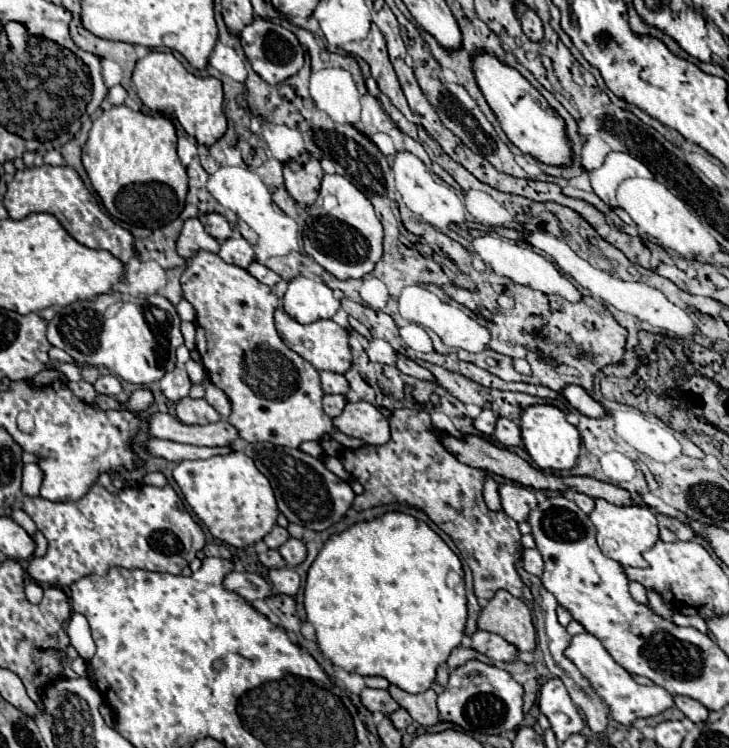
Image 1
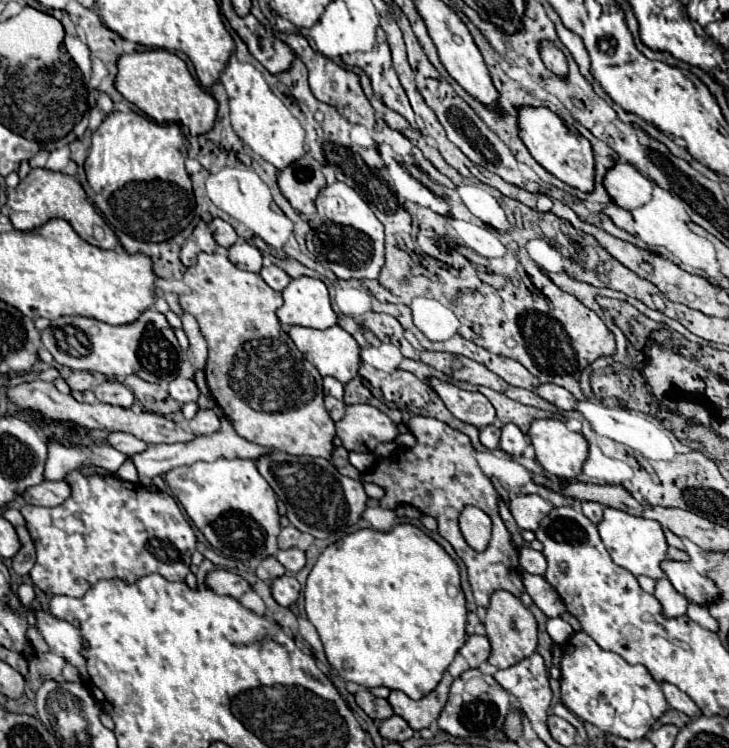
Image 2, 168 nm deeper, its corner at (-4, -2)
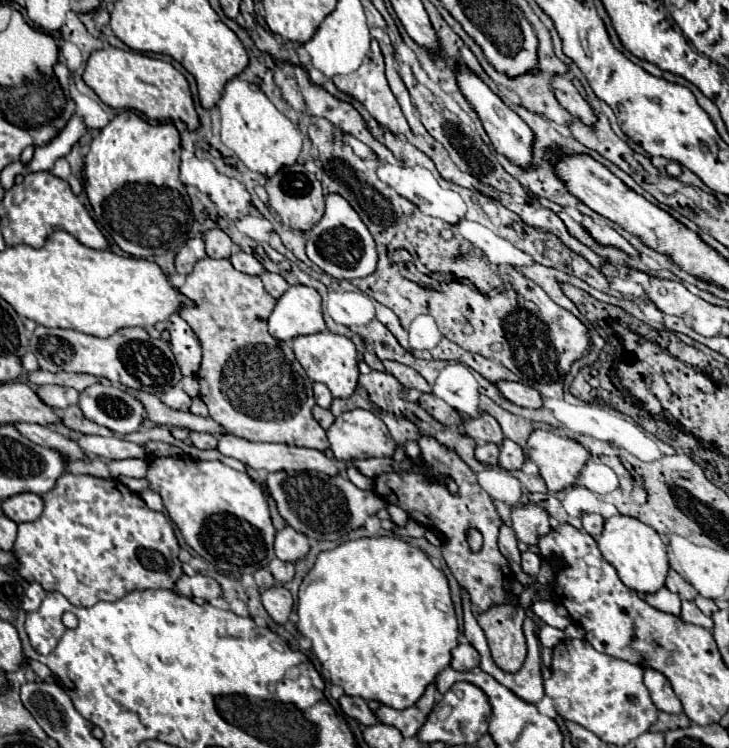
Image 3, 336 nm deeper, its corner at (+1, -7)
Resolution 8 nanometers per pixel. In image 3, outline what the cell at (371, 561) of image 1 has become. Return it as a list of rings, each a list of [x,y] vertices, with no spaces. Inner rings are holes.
[[[395,536],[359,538],[359,540],[339,544],[333,550],[321,552],[315,560],[315,566],[303,578],[301,588],[299,588],[299,622],[297,622],[297,628],[303,636],[307,636],[311,640],[315,656],[319,658],[319,662],[331,674],[331,682],[341,686],[345,690],[345,694],[361,696],[365,700],[379,700],[381,704],[387,704],[387,706],[397,708],[397,710],[403,710],[403,708],[409,708],[409,706],[417,704],[417,700],[425,694],[427,686],[431,682],[435,682],[437,674],[443,668],[449,666],[451,650],[459,644],[459,640],[457,640],[459,638],[459,624],[457,624],[455,608],[453,608],[453,602],[451,602],[451,594],[449,594],[449,582],[447,582],[445,574],[431,564],[431,560],[427,558],[427,554],[423,550],[419,550],[415,546],[409,546],[405,540],[395,538]]]

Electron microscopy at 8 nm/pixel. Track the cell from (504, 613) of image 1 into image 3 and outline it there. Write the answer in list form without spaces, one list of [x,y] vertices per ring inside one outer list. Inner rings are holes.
[[[497,604],[497,606],[491,606],[487,612],[479,614],[477,622],[487,636],[487,644],[489,644],[495,664],[505,672],[517,672],[527,656],[527,642],[525,642],[525,632],[523,632],[525,610],[513,604]]]

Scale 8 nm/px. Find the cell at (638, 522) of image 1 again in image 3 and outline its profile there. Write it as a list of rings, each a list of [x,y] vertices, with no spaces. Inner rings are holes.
[[[617,514],[609,520],[605,520],[605,528],[603,528],[601,536],[597,538],[597,544],[599,544],[603,558],[611,566],[615,566],[615,570],[625,586],[647,594],[647,592],[657,592],[665,584],[665,576],[669,570],[667,546],[663,544],[659,534],[651,526],[643,524],[641,520],[623,516],[623,514]]]

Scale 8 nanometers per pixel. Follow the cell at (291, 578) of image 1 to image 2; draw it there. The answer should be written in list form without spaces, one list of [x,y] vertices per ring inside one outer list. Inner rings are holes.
[[[286,573],[286,575],[272,581],[272,597],[278,605],[290,607],[296,603],[298,595],[300,595],[300,583],[296,581],[294,575]]]

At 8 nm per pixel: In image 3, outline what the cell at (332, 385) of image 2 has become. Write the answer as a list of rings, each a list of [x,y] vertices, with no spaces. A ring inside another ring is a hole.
[[[313,384],[313,392],[315,392],[315,400],[317,400],[319,406],[323,406],[323,408],[331,406],[333,396],[331,396],[331,390],[325,384]]]

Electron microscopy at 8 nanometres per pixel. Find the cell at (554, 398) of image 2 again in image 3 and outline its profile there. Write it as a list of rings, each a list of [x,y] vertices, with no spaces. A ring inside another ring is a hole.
[[[499,382],[497,388],[501,390],[501,394],[511,400],[517,406],[523,408],[541,408],[543,406],[543,396],[539,390],[525,386],[521,382]]]

